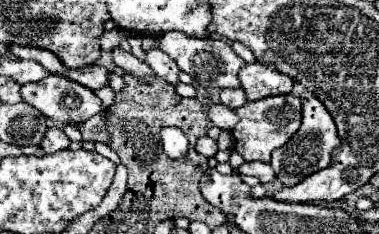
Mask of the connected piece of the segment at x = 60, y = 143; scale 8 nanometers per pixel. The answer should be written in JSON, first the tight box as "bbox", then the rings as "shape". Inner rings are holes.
{"bbox":[40,126,70,154],"shape":[[[56,126],[48,128],[46,134],[44,134],[44,140],[40,142],[40,148],[42,148],[46,154],[54,154],[54,152],[58,152],[58,150],[66,150],[68,146],[70,146],[70,140],[68,140],[66,134],[64,134],[60,128],[56,128]]]}

